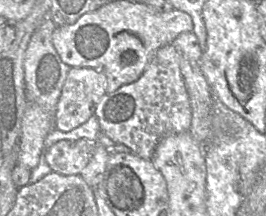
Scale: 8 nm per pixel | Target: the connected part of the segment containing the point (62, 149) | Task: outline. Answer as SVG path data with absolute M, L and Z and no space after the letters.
M86 139L60 140L45 150L46 162L53 172L80 175L92 156L93 143Z

